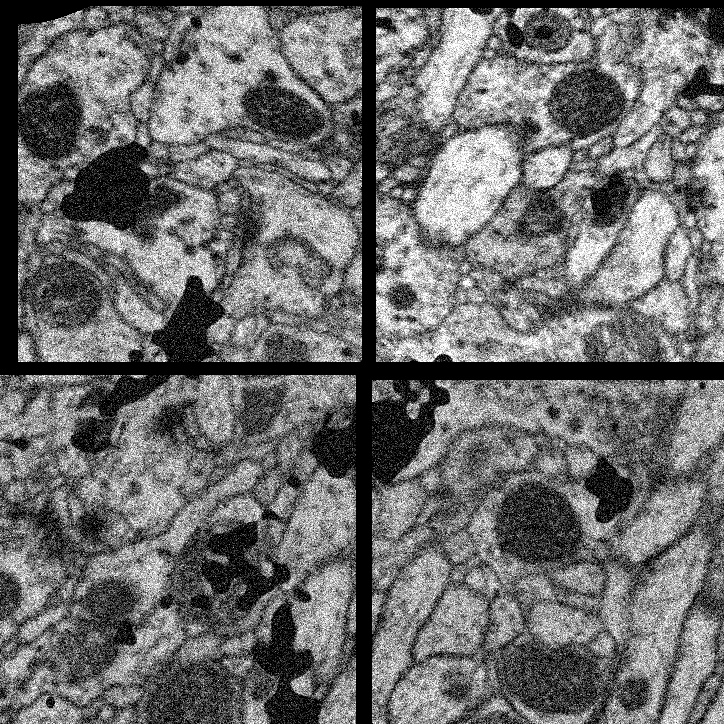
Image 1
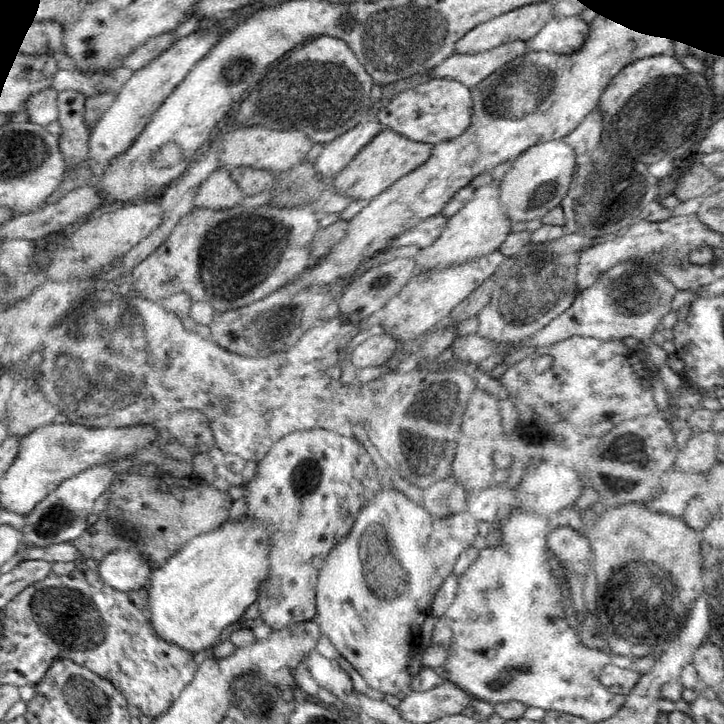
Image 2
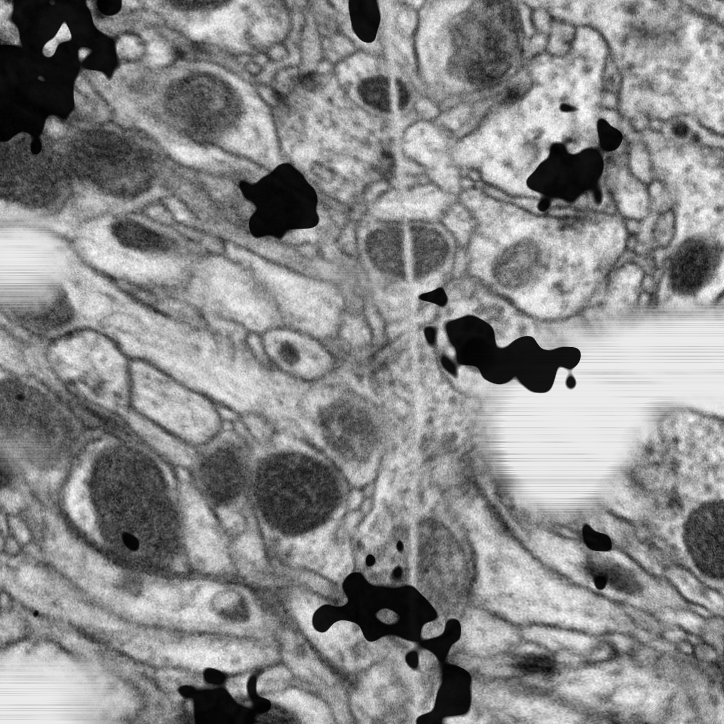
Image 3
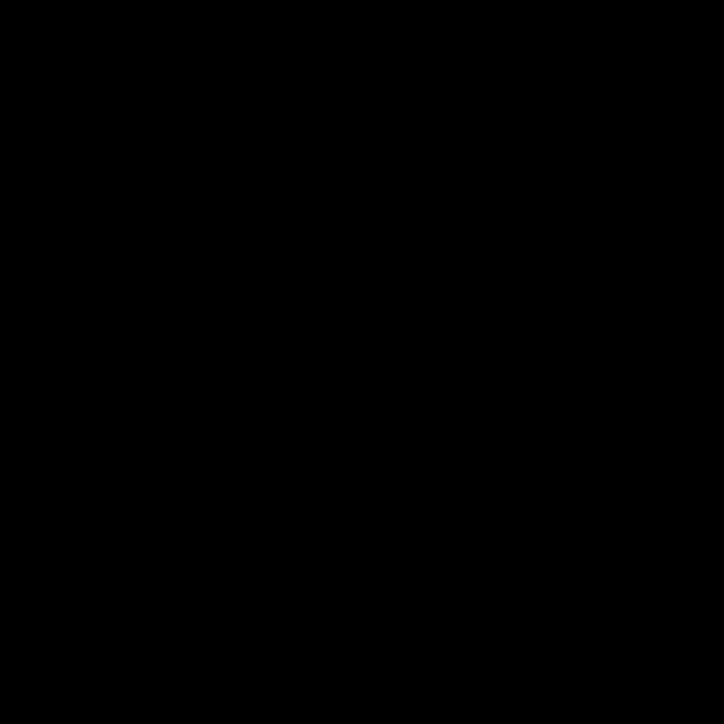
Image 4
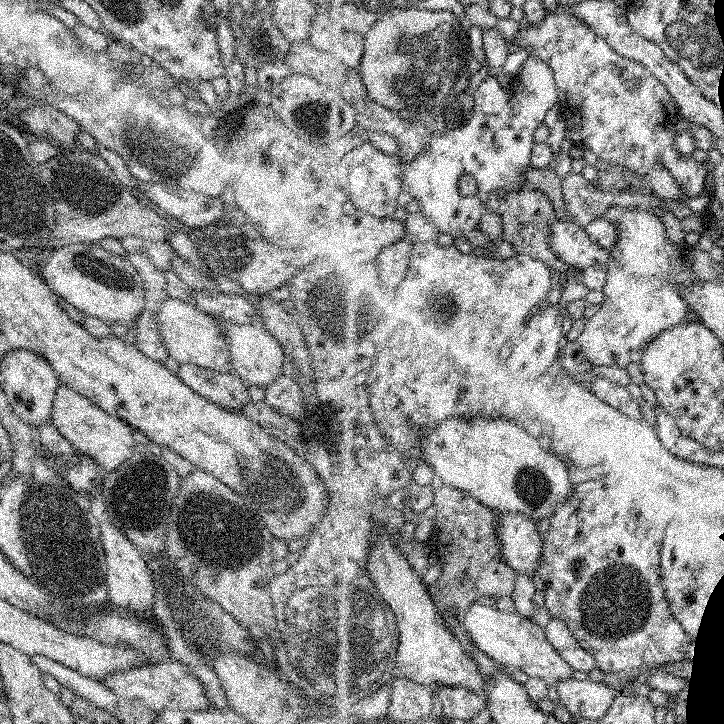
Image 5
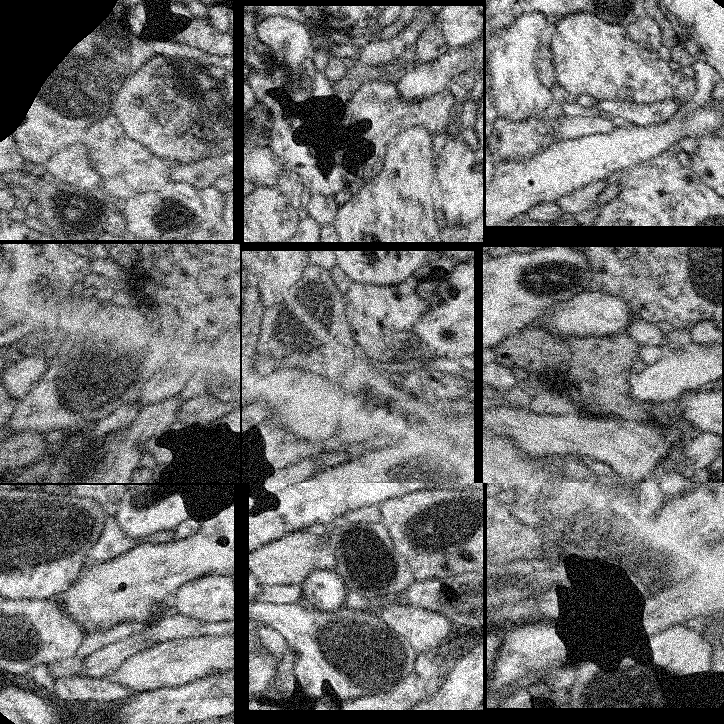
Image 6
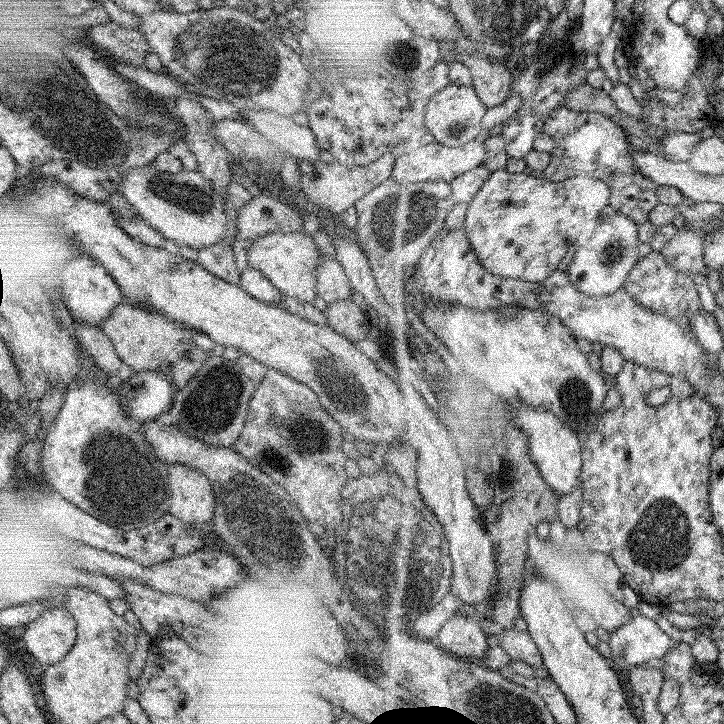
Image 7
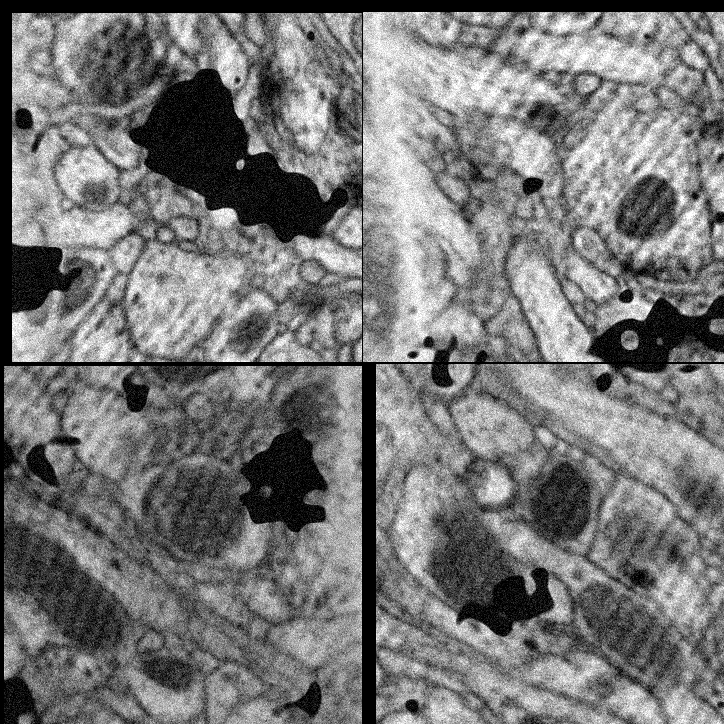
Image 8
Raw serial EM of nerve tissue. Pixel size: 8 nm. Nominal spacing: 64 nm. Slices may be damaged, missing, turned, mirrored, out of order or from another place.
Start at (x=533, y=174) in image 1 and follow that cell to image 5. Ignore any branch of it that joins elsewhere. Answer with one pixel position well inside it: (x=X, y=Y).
(x=523, y=548)

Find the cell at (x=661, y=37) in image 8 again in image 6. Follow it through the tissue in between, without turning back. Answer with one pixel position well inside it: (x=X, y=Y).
(x=525, y=138)

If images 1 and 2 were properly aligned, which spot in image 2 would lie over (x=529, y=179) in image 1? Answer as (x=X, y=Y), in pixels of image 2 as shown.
(x=136, y=573)

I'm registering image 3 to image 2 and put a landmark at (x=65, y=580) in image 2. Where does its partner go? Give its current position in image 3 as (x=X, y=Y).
(x=682, y=553)

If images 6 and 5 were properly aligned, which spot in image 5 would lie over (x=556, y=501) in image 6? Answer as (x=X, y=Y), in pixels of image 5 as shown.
(x=307, y=609)

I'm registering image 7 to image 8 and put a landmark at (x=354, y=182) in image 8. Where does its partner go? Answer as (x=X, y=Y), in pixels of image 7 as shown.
(x=712, y=114)

